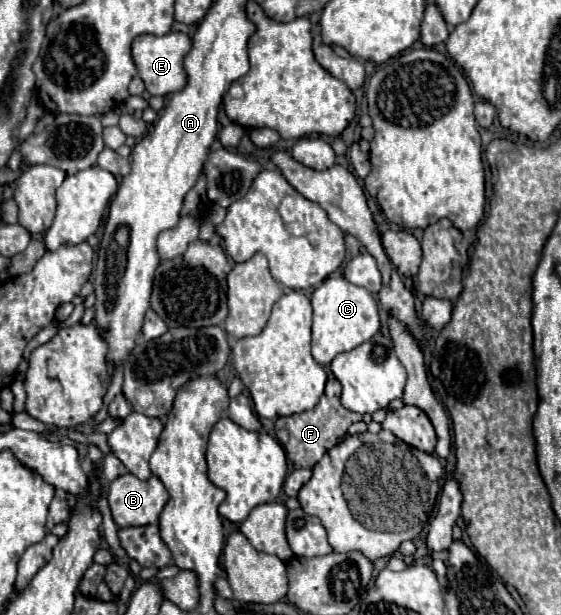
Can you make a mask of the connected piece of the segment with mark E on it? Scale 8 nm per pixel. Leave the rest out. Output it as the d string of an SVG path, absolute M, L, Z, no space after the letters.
M168 32L164 36L152 36L152 34L142 34L134 38L132 42L132 58L138 68L140 78L146 84L146 90L154 96L166 96L170 92L178 92L186 84L184 76L184 58L192 48L192 40L184 32Z

